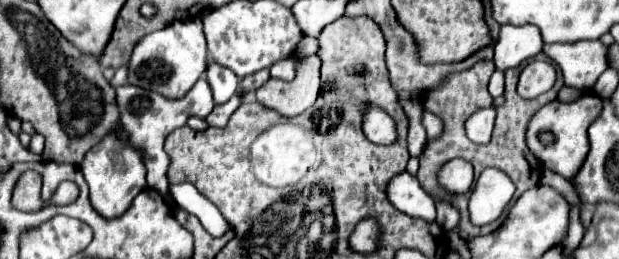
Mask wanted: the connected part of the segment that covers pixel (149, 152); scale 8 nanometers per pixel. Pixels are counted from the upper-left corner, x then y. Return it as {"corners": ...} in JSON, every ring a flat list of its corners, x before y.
{"corners":[[200,78,194,84,192,92,188,92,188,96,184,96,184,100,180,100,180,102,170,102,170,100,164,100,164,98,156,96,154,92,124,84,124,86,116,88,116,106,118,106,118,112,120,112,120,124,122,124,124,132,128,134,128,142,136,150,144,152,148,188,158,190,160,194,166,194,168,192,166,168,169,168,170,159,164,152,164,140,172,130,184,126,190,116,206,118,212,112,214,100,212,100,212,90,208,88,208,82,204,78]]}

